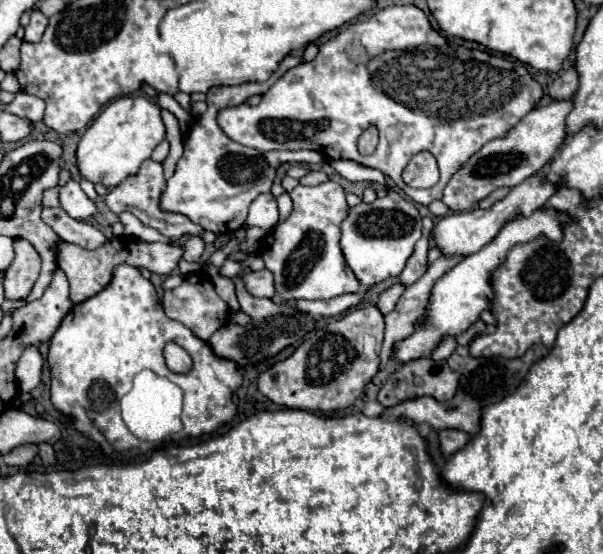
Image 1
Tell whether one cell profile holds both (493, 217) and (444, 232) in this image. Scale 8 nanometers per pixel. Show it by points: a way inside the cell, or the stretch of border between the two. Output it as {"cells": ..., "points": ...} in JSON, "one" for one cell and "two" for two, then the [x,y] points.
{"cells":"one","points":[[473,223],[456,223]]}

